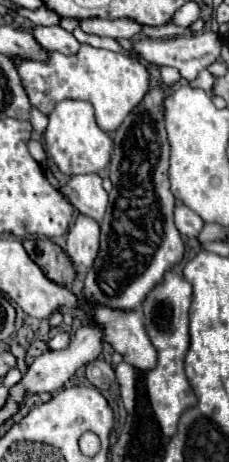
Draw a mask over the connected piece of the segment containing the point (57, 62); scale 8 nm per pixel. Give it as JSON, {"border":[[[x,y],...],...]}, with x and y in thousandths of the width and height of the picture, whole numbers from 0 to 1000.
{"border":[[[358,95],[349,108],[306,121],[218,113],[210,134],[70,134],[140,229],[218,247],[218,238],[288,212],[376,216],[410,229],[419,264],[463,286],[498,286],[655,195],[655,156],[620,134],[603,134],[603,126],[559,126],[393,95]]]}

